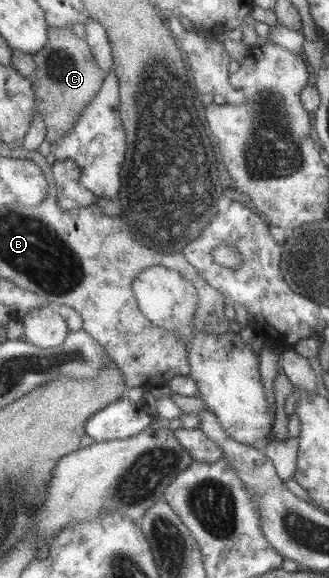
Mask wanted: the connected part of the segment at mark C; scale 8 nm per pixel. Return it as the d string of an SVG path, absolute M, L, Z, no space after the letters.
M50 27L49 42L38 54L33 85L37 106L46 126L46 140L51 144L58 138L68 136L80 116L101 91L106 71L98 65L93 49L87 39L79 37L73 27Z

